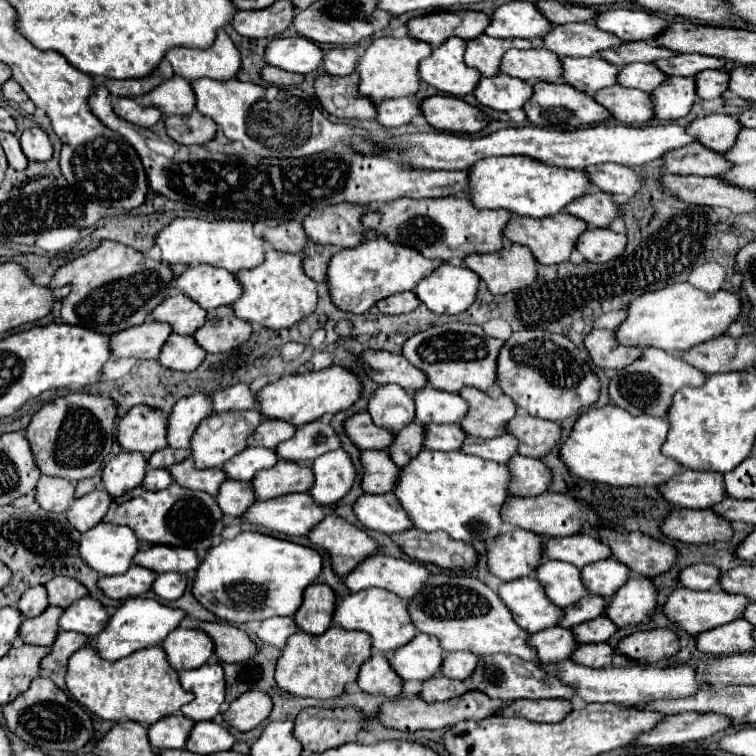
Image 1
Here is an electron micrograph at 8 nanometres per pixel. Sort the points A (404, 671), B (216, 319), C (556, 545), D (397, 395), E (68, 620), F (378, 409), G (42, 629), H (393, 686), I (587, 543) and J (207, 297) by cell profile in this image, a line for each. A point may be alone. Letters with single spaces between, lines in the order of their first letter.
A
B
C I
D F
E
G
H
J

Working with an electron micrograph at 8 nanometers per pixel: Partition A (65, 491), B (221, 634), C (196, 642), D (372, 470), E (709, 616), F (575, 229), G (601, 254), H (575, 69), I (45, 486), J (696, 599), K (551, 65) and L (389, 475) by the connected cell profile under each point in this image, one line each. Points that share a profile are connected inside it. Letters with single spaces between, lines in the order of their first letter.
A I
B
C
D L
E J
F
G
H
K

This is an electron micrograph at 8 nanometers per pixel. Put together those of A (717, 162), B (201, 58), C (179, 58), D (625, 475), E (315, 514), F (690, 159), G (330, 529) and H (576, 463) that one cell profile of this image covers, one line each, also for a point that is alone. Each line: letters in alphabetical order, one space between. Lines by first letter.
A F
B C
D H
E
G

